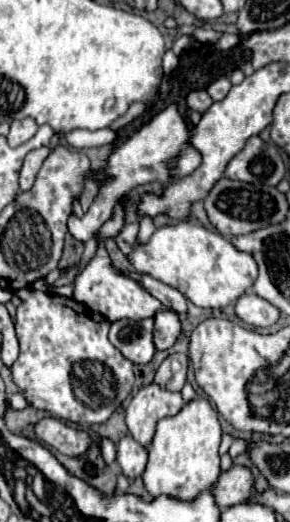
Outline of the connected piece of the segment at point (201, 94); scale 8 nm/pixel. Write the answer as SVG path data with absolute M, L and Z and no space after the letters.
M191 91L187 95L187 105L197 113L205 113L213 105L213 99L207 95L207 91Z

